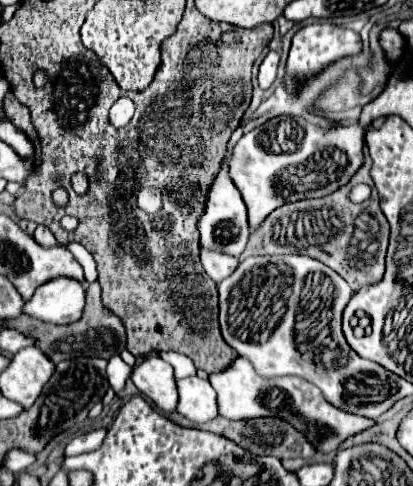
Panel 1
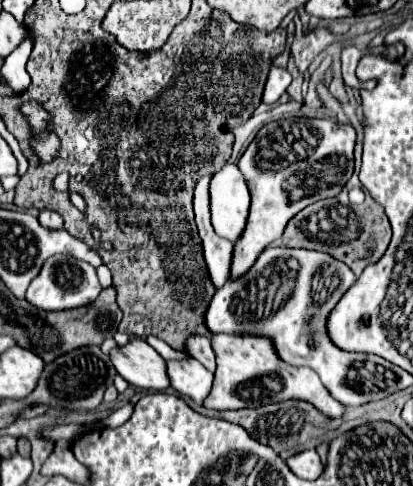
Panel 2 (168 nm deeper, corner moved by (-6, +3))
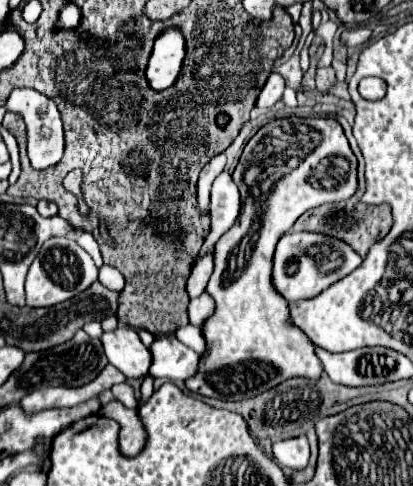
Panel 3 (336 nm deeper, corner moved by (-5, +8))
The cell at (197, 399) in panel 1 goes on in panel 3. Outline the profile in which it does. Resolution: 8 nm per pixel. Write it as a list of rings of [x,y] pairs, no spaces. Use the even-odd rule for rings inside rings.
[[[173,334],[157,336],[149,348],[153,362],[149,374],[153,378],[167,378],[171,382],[187,382],[199,370],[199,356],[181,344]]]

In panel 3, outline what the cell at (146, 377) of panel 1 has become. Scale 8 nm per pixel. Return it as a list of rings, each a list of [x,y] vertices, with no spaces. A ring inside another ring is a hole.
[[[119,326],[101,336],[109,362],[125,374],[127,380],[143,378],[149,374],[151,350],[141,342],[139,334],[129,326]]]

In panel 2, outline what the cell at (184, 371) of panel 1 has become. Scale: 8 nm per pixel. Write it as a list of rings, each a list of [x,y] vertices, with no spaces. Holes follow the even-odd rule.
[[[146,337],[146,341],[164,357],[164,359],[186,359],[188,355],[182,351],[174,351],[170,345],[166,345],[164,341],[160,341],[158,337]]]

